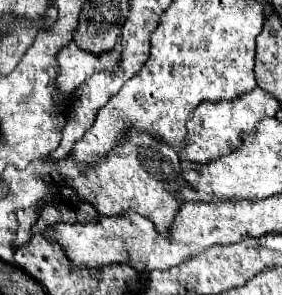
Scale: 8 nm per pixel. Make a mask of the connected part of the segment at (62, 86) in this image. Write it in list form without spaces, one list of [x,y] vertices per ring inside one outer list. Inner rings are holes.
[[[75,43],[65,45],[59,53],[57,53],[57,67],[59,73],[55,77],[57,81],[57,103],[65,99],[65,95],[73,93],[85,79],[89,79],[95,71],[103,71],[103,69],[115,69],[119,63],[119,51],[113,49],[109,53],[103,55],[93,55],[87,53],[83,49],[79,49]]]

